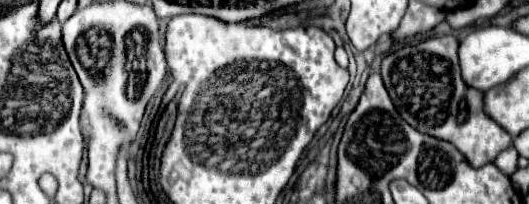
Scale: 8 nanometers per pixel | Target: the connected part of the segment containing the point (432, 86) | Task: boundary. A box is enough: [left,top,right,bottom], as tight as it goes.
[381,34,513,168]

